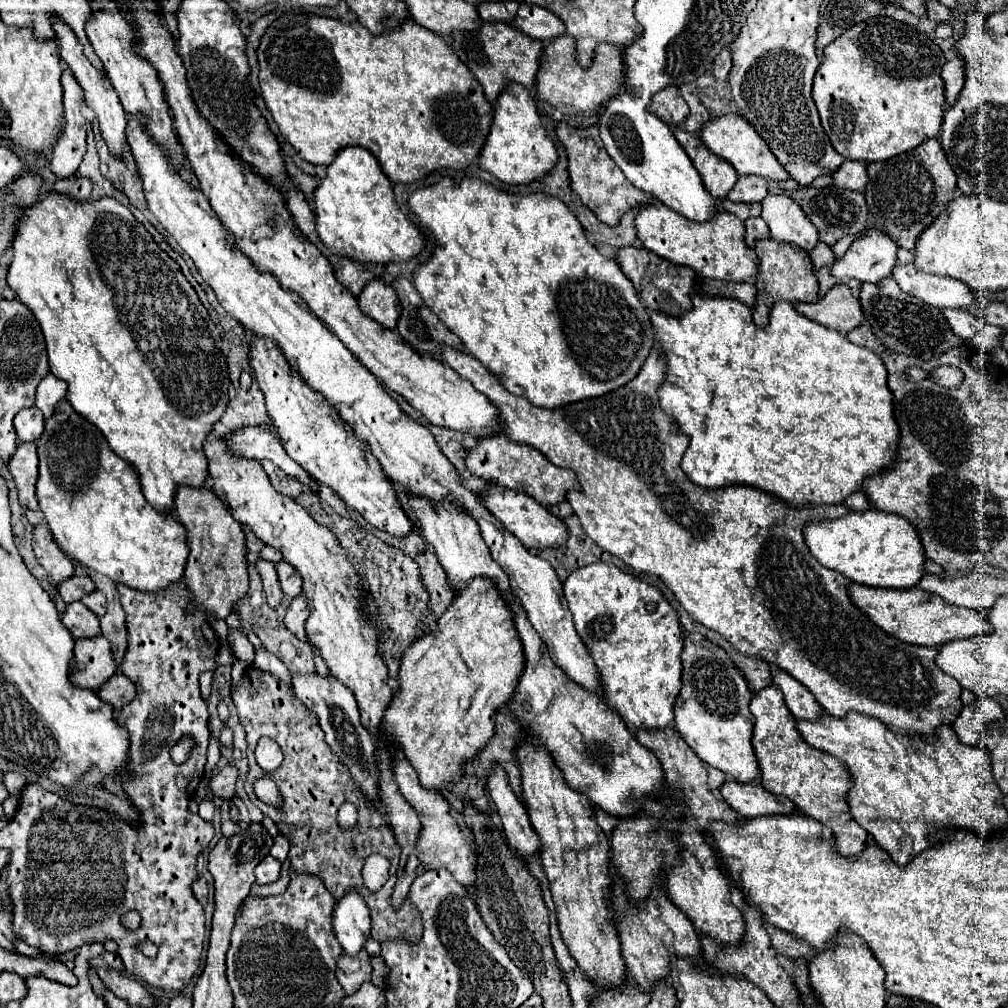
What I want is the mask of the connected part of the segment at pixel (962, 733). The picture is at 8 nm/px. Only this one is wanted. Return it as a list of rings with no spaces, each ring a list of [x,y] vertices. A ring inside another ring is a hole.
[[[977,699],[973,705],[965,705],[953,723],[953,729],[961,743],[977,745],[981,739],[983,725],[993,719],[1003,719],[1005,713],[995,699]]]

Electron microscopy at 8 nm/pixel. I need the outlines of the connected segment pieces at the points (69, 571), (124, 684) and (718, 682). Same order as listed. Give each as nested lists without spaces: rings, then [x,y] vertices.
[[[37,525],[33,531],[33,549],[37,555],[37,561],[41,567],[47,569],[47,573],[53,577],[53,581],[59,585],[65,579],[73,577],[75,567],[71,559],[53,543],[53,535],[45,525]]]
[[[117,671],[101,689],[99,689],[99,699],[109,703],[115,711],[119,711],[123,705],[127,705],[135,697],[135,683],[129,681],[121,671]]]
[[[685,633],[685,649],[681,659],[683,689],[675,703],[677,731],[705,765],[723,771],[727,777],[733,777],[733,781],[753,783],[761,775],[751,745],[753,715],[749,711],[749,701],[753,691],[737,667],[729,661],[729,655],[703,639],[699,633]]]

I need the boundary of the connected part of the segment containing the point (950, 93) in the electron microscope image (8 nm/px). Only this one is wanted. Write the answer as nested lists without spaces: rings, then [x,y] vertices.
[[[957,55],[953,59],[949,59],[943,69],[941,69],[941,77],[945,81],[945,99],[949,105],[953,105],[963,89],[965,83],[965,63],[963,59]]]

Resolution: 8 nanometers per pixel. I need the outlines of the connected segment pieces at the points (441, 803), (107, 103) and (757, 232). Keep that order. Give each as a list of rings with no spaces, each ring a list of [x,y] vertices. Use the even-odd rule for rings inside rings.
[[[399,751],[393,755],[393,769],[397,775],[399,791],[417,809],[421,823],[423,823],[423,831],[421,831],[421,837],[417,841],[417,857],[421,859],[421,863],[427,869],[443,867],[449,873],[453,873],[453,877],[461,885],[471,889],[475,883],[475,879],[473,879],[475,877],[475,849],[473,849],[473,833],[465,825],[463,815],[451,811],[449,803],[437,791],[427,791],[427,789],[419,787],[415,769],[407,763],[407,759]]]
[[[57,19],[57,23],[53,25],[53,29],[57,31],[57,43],[59,43],[59,55],[61,59],[69,65],[69,69],[73,71],[77,83],[81,85],[83,93],[85,93],[85,103],[97,113],[99,125],[101,125],[101,133],[103,139],[109,143],[111,153],[115,153],[117,157],[123,157],[123,147],[125,147],[125,125],[127,125],[127,113],[123,111],[119,97],[113,89],[113,85],[109,83],[109,77],[105,75],[105,71],[97,71],[91,61],[83,55],[83,47],[79,43],[79,39],[73,35],[73,29],[67,27],[67,23],[61,23],[61,19]]]
[[[753,217],[753,219],[747,219],[745,221],[745,229],[747,229],[747,233],[745,233],[745,243],[753,249],[753,243],[755,241],[759,241],[759,239],[769,239],[771,235],[769,235],[769,227],[767,227],[767,223],[761,219],[761,217]]]

